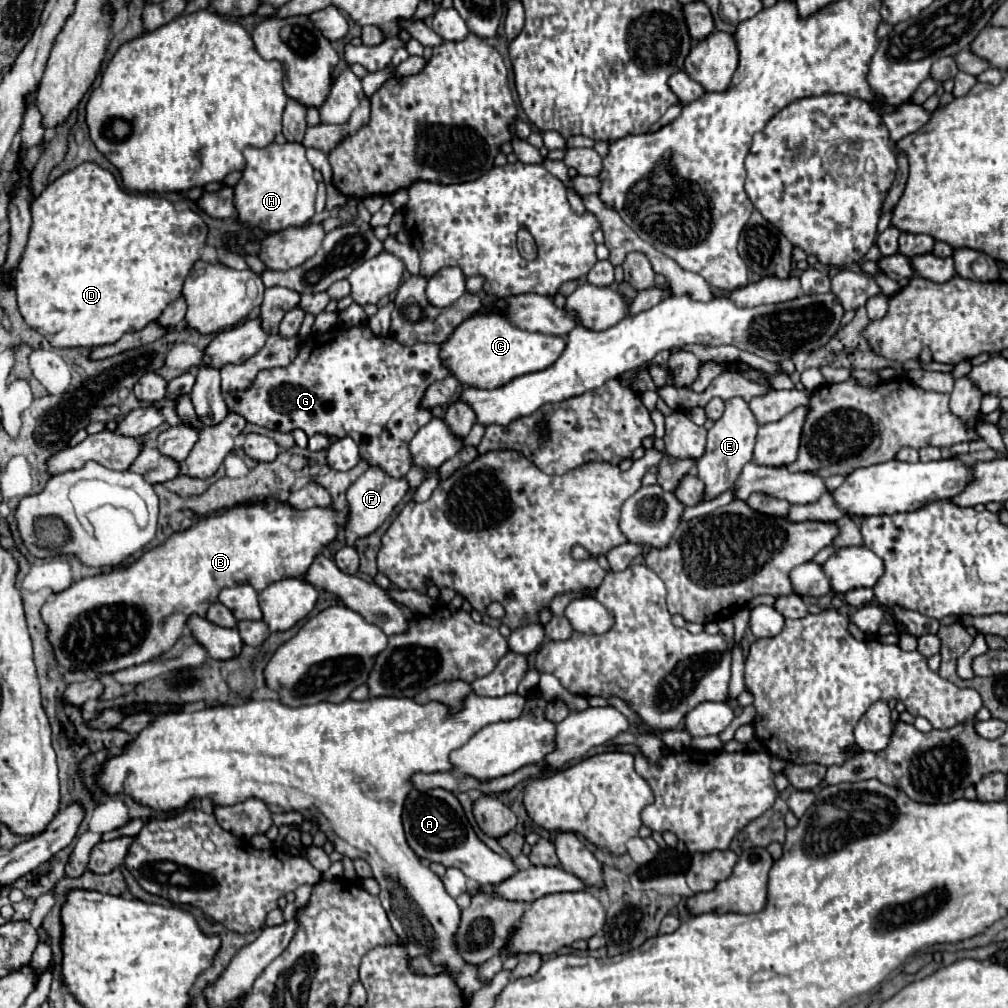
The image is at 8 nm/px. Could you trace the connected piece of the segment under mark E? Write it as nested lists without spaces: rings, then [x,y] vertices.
[[[731,398],[725,402],[723,416],[715,422],[715,426],[707,434],[707,452],[697,462],[697,478],[705,482],[707,500],[729,490],[733,486],[733,480],[737,480],[737,476],[741,474],[741,468],[753,460],[753,446],[755,446],[757,430],[759,430],[759,424],[745,400]]]

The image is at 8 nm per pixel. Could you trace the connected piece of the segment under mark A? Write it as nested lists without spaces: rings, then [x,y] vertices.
[[[433,788],[427,792],[411,790],[405,800],[403,828],[405,828],[407,844],[421,860],[439,862],[445,868],[449,866],[459,868],[467,878],[477,880],[481,886],[499,884],[501,880],[513,876],[519,870],[511,858],[503,858],[495,854],[475,836],[459,800],[449,790],[443,788]]]

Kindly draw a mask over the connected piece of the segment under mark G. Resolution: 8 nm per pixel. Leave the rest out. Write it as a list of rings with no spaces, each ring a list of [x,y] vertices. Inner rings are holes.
[[[367,326],[337,328],[327,334],[307,338],[289,368],[259,372],[253,388],[225,394],[225,402],[231,412],[239,412],[247,422],[271,430],[293,432],[293,428],[301,428],[307,436],[317,432],[335,438],[351,436],[359,446],[361,460],[381,468],[391,478],[405,478],[411,468],[409,440],[433,418],[429,410],[419,408],[419,402],[427,386],[443,380],[447,374],[447,368],[443,368],[439,360],[439,344],[417,342],[413,346],[403,346],[397,344],[393,336],[375,336]]]

